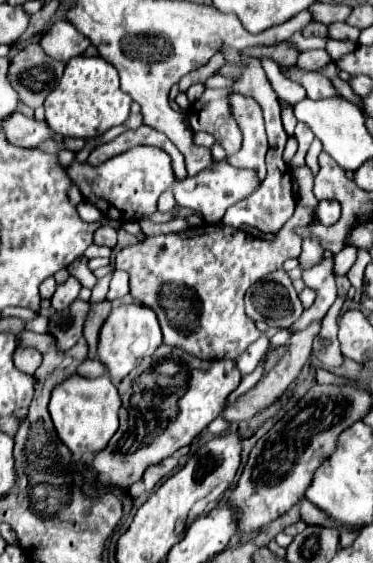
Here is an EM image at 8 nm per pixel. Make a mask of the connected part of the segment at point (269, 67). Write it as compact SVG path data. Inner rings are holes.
M264 57L264 59L260 59L260 63L262 63L262 69L266 71L266 77L268 77L268 81L270 81L270 85L272 85L272 89L278 95L280 101L286 101L286 103L294 105L294 103L298 103L306 97L304 89L300 85L296 85L292 81L284 81L284 75L280 73L280 67L276 63L272 63L272 59Z

